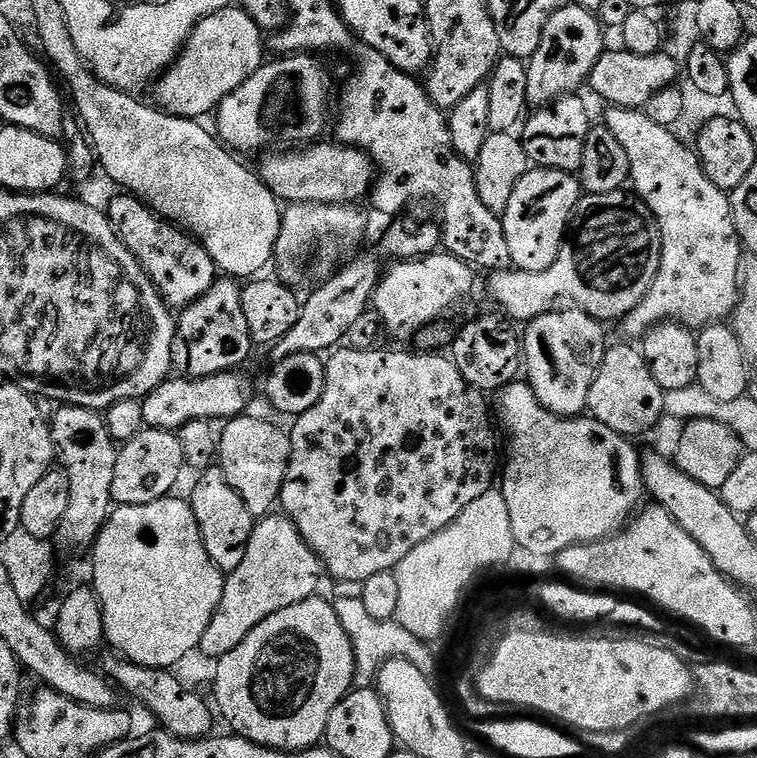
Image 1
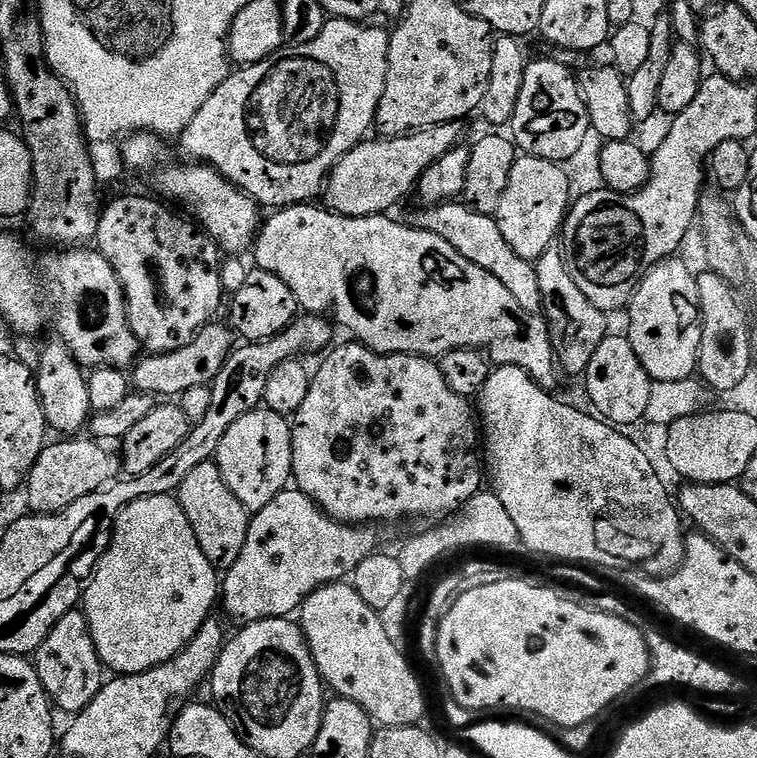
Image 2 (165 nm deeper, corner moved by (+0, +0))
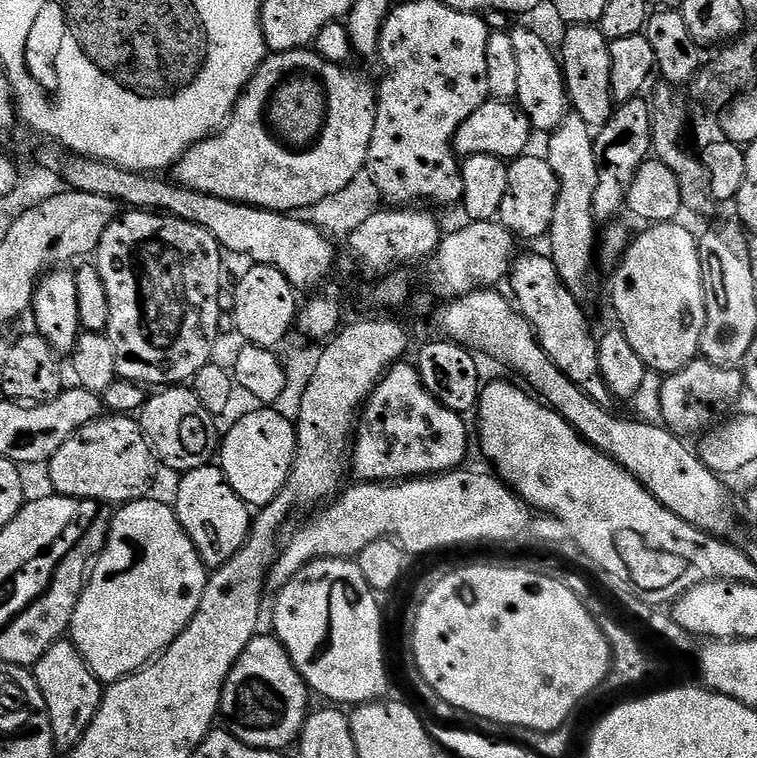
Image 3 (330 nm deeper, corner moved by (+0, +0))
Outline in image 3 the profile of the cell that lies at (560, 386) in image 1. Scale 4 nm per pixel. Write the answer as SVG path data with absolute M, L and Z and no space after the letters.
M569 114L547 137L546 159L558 178L558 198L554 202L554 218L548 228L547 251L565 286L574 293L583 293L588 270L594 266L594 247L598 242L598 222L594 218L594 190L598 183L598 162L594 158L593 129L582 118Z

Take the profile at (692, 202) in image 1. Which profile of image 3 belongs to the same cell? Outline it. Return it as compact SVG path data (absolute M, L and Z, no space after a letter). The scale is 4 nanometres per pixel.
M573 24L567 31L564 45L558 48L558 56L564 69L564 85L568 87L570 108L589 128L599 130L614 111L610 86L610 42L602 35L599 27L590 24Z

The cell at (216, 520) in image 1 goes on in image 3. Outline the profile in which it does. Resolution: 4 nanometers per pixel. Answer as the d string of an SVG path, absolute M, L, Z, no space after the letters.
M215 463L185 472L179 480L174 499L178 522L182 522L190 542L194 542L204 567L209 570L221 568L242 550L252 529L253 509L234 494L234 486L230 486L226 474Z

